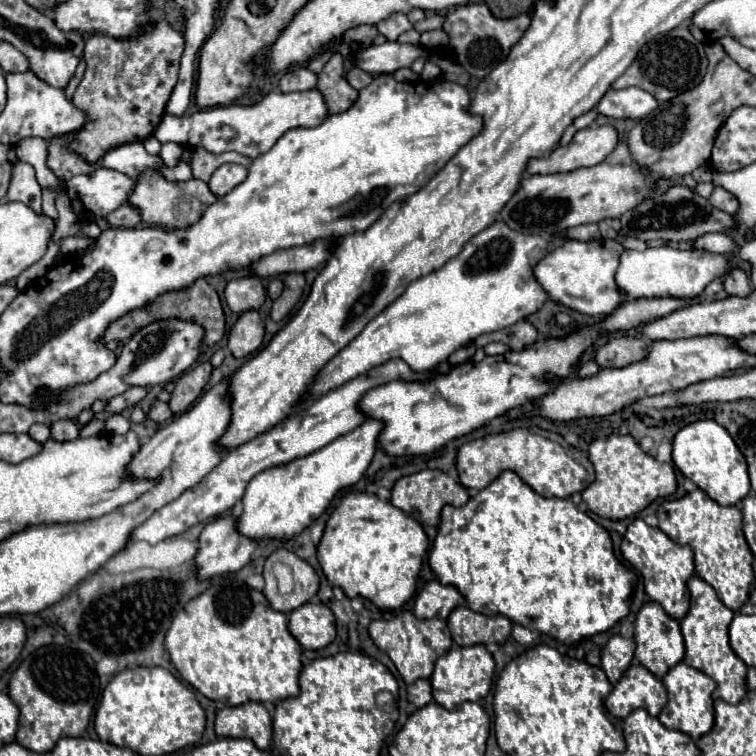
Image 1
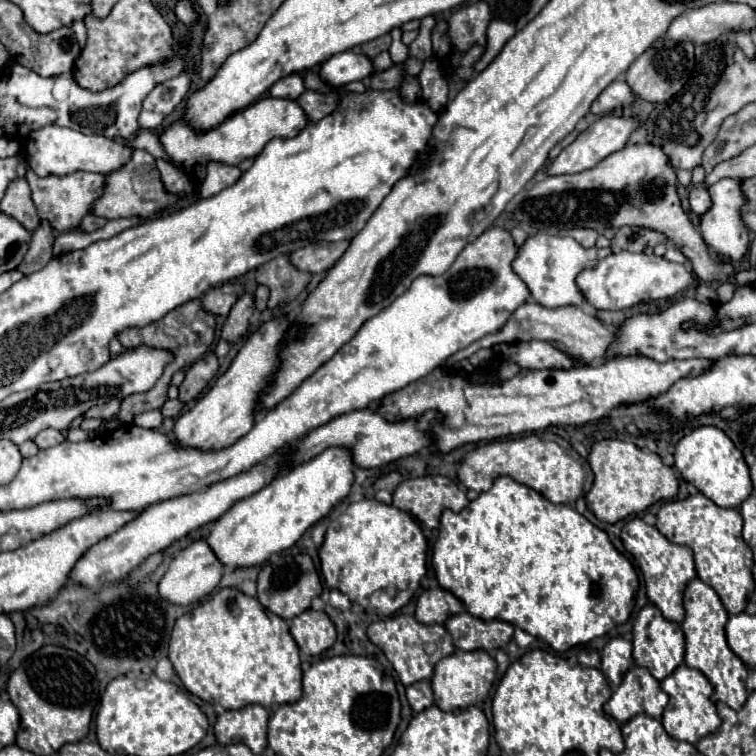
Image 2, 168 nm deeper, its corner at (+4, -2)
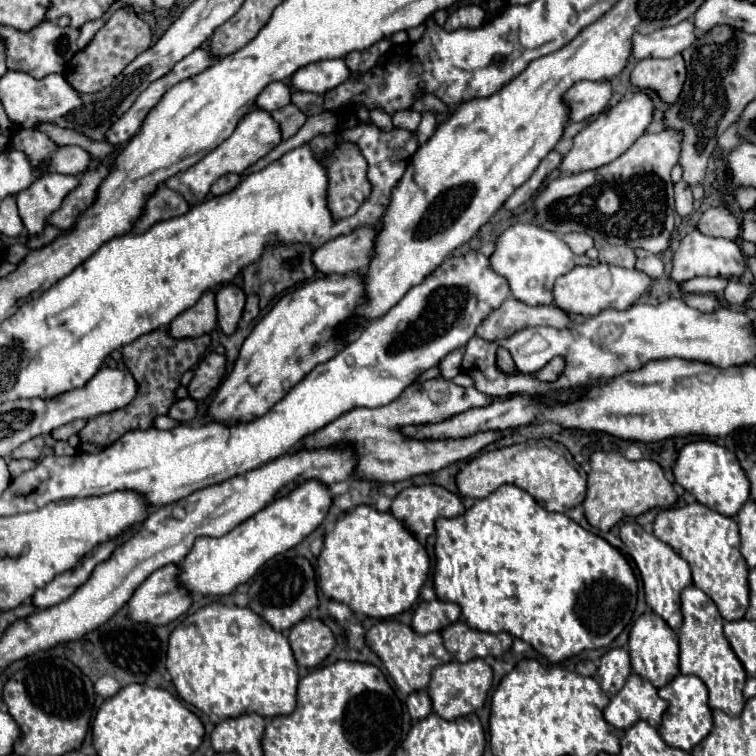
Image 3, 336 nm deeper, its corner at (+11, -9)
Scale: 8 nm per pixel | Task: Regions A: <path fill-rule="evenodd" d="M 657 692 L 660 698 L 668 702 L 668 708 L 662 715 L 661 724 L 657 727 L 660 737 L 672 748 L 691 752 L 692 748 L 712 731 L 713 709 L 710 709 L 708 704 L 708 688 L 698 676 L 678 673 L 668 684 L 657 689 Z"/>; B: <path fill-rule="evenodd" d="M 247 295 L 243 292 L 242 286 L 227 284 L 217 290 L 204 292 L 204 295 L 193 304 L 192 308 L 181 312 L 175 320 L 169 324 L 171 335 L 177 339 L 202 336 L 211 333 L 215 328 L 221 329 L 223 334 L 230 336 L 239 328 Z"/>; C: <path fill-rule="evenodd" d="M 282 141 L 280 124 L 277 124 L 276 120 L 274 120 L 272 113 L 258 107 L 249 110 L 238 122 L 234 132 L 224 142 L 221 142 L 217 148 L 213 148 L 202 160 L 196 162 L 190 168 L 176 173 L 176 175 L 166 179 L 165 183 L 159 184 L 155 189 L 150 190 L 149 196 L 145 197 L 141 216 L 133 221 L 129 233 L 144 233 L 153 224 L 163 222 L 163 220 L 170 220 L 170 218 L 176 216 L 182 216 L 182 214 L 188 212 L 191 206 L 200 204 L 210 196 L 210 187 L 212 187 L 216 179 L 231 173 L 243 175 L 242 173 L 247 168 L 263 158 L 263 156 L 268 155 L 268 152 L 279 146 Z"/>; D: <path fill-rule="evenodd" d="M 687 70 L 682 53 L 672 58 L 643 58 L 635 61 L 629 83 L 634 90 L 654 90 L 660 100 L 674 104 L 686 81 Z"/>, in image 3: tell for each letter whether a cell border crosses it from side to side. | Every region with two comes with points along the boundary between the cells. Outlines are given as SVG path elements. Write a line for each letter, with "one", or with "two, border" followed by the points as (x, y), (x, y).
A: one
B: two, border (215, 290), (216, 324), (218, 327)
C: two, border (164, 183), (174, 188), (191, 205)
D: one

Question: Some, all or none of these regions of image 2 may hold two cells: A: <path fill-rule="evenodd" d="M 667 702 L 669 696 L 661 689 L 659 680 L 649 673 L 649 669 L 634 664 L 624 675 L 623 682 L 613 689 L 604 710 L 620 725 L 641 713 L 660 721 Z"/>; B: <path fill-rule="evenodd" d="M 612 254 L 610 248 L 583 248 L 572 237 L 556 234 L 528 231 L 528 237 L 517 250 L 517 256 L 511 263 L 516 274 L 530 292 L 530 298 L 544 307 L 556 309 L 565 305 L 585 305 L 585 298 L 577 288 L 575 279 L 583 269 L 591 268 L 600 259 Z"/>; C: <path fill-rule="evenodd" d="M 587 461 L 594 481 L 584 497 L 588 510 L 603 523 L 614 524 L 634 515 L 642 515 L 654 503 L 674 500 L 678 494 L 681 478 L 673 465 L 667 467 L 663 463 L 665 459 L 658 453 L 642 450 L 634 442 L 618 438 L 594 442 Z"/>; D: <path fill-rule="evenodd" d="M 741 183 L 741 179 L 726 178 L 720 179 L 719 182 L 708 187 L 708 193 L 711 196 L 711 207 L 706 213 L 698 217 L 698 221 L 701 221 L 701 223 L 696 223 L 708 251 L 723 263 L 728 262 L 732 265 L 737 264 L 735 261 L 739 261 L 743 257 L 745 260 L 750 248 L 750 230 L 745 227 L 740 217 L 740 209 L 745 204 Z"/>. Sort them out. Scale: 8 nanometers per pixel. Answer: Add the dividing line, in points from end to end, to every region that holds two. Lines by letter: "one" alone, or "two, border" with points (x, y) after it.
A: one
B: one
C: one
D: one

